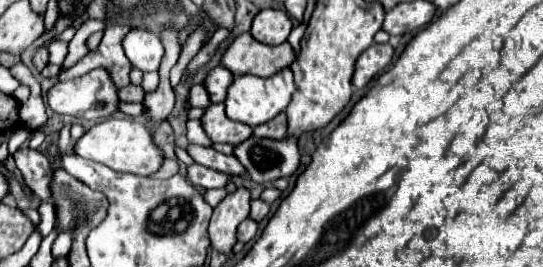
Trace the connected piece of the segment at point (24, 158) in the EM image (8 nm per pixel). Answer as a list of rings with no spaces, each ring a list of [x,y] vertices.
[[[16,151],[16,167],[20,169],[24,183],[42,201],[50,201],[52,169],[48,159],[40,151]]]

